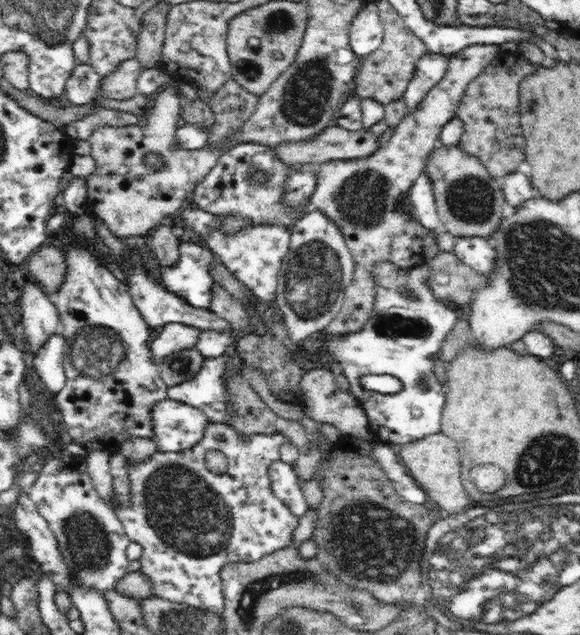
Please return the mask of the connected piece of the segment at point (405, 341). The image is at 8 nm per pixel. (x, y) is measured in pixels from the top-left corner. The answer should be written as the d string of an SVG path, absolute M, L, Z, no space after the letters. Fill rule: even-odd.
M380 261L371 270L375 279L375 308L367 324L359 332L347 336L335 337L335 342L325 340L311 340L307 338L307 350L321 352L325 348L327 354L335 354L341 362L343 374L349 378L350 392L353 392L363 411L369 418L370 432L379 440L391 442L391 446L398 447L423 440L430 435L440 433L443 405L446 402L445 387L437 382L433 368L435 357L440 354L441 344L457 324L462 311L454 308L449 312L449 306L439 304L431 292L427 290L428 265L409 270L395 268L390 261ZM397 294L403 295L403 306L409 312L395 312L397 322L401 326L393 326L393 308ZM371 374L388 374L397 377L402 382L402 389L393 394L381 394L361 385L363 376Z

